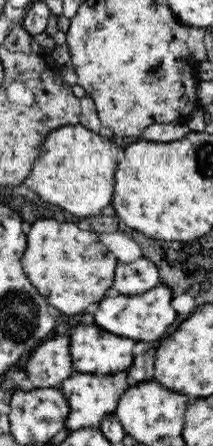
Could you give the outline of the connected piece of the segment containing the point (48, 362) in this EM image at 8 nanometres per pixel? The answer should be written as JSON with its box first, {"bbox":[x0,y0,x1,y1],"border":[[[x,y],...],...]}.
{"bbox":[24,336,73,388],"border":[[[58,336],[38,346],[28,364],[24,364],[30,382],[37,388],[59,388],[60,384],[73,376],[73,360],[70,352],[70,338]]]}

